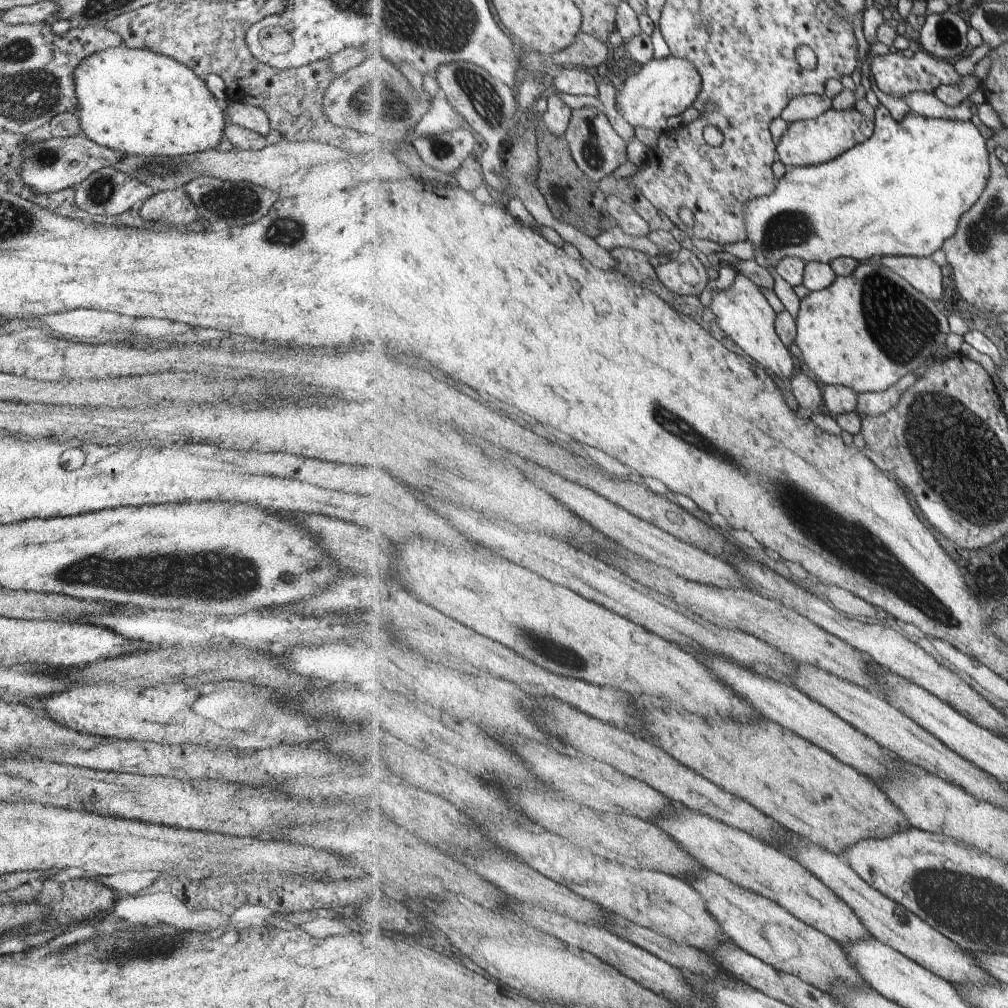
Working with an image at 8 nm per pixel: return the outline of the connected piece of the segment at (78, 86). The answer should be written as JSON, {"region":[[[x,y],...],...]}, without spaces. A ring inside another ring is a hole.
{"region":[[[118,45],[95,51],[75,65],[72,76],[76,98],[76,114],[81,134],[99,146],[127,155],[174,157],[206,151],[222,139],[224,110],[207,86],[191,69],[174,58],[151,49],[132,49]]]}

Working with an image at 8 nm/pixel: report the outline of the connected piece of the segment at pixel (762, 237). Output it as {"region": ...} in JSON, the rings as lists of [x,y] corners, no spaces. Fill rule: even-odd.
{"region":[[[885,106],[877,108],[874,135],[834,161],[787,169],[773,194],[746,206],[748,240],[761,266],[777,266],[787,257],[830,263],[839,257],[929,257],[958,229],[960,218],[982,197],[992,168],[987,138],[971,121],[934,119],[909,111],[897,122]]]}

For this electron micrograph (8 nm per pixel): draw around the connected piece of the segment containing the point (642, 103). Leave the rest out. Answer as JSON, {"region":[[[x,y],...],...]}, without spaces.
{"region":[[[670,54],[664,59],[652,58],[639,72],[629,75],[622,89],[617,92],[616,101],[621,116],[631,126],[643,126],[657,134],[666,134],[669,132],[669,118],[675,118],[693,106],[701,91],[702,74],[697,65],[687,57],[679,58]]]}

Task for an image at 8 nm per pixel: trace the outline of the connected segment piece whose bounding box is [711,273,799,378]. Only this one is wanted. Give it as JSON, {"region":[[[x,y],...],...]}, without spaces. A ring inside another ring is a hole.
{"region":[[[737,273],[729,289],[713,291],[712,297],[711,310],[720,328],[750,356],[751,360],[765,366],[779,377],[795,376],[799,370],[798,361],[778,335],[776,322],[779,314],[773,310],[758,284],[743,273]]]}

